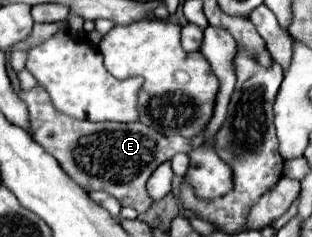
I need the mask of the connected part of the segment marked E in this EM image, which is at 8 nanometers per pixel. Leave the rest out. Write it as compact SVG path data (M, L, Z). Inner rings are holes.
M36 86L32 90L20 90L20 100L28 106L28 116L30 116L30 134L32 138L48 152L52 154L60 168L78 184L82 186L86 192L96 192L96 190L104 190L108 194L112 194L114 198L118 198L118 202L122 206L130 206L138 212L146 212L148 206L152 204L152 198L146 192L146 182L152 176L152 172L162 164L162 162L170 162L174 158L174 154L178 152L190 152L192 148L192 140L188 138L180 138L180 136L172 136L166 138L162 134L158 134L156 130L144 126L142 122L88 122L88 120L76 120L70 118L66 114L60 114L54 110L50 96L42 90L42 86Z

